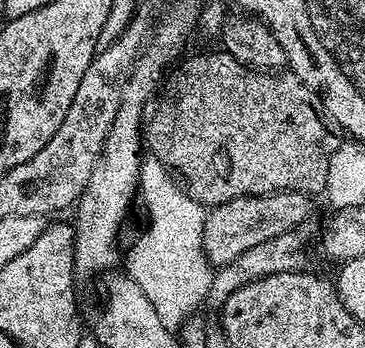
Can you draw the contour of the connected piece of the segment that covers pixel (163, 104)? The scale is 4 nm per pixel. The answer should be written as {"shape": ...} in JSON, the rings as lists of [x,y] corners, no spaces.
{"shape":[[[216,48],[212,54],[195,54],[192,58],[190,56],[184,57],[170,71],[169,77],[166,79],[165,85],[145,122],[145,146],[150,157],[157,159],[167,169],[173,181],[193,201],[201,203],[204,208],[220,206],[234,198],[244,198],[245,196],[257,196],[259,198],[263,194],[276,194],[282,190],[298,190],[308,196],[322,195],[327,189],[329,160],[333,160],[333,152],[337,152],[340,141],[340,135],[337,133],[336,127],[329,121],[327,109],[323,106],[319,95],[306,86],[296,74],[248,70],[240,62],[233,60],[233,56],[229,56],[227,51],[222,48]]]}

